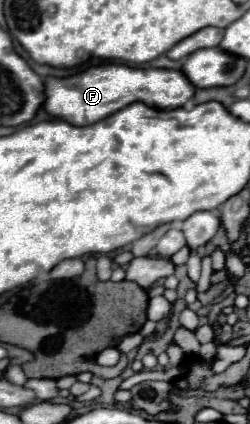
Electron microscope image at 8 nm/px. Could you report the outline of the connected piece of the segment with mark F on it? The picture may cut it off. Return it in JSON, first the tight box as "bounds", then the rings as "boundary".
{"bounds":[46,64,194,126],"boundary":[[[102,64],[98,68],[90,68],[82,74],[58,80],[46,78],[46,112],[68,120],[74,126],[94,124],[132,102],[144,102],[152,108],[172,110],[188,104],[194,96],[194,84],[182,76],[180,70],[160,70],[160,68],[130,68],[122,64]]]}

